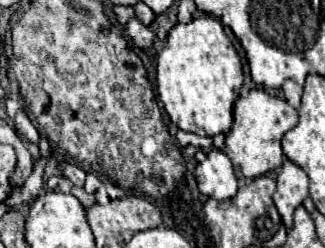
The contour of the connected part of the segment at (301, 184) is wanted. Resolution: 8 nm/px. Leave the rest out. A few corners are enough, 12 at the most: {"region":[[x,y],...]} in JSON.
{"region":[[290,159],[278,169],[274,205],[286,229],[308,197],[308,175]]}

